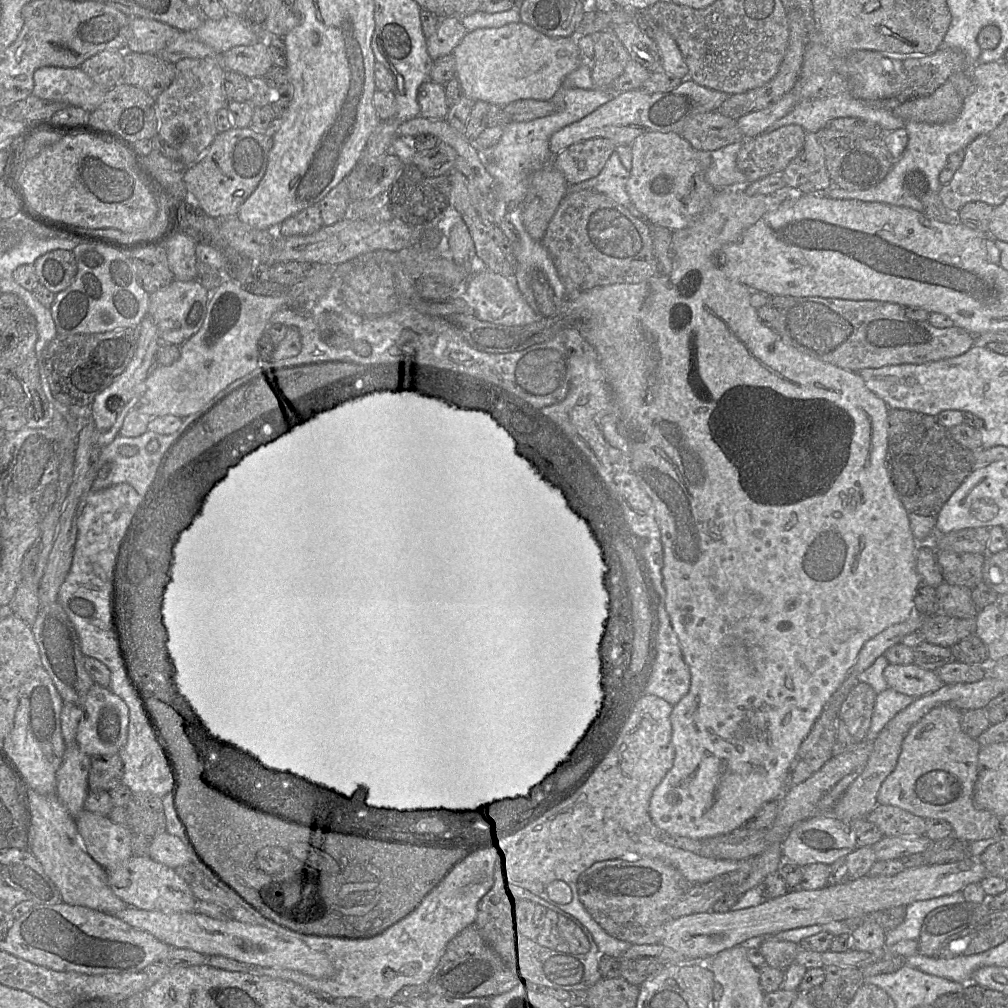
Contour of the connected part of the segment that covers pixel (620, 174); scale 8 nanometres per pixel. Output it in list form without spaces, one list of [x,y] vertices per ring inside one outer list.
[[[614,151],[598,176],[578,184],[569,185],[568,193],[581,190],[591,190],[602,193],[620,205],[628,208],[635,217],[643,218],[641,213],[632,204],[627,193],[626,185],[629,176],[629,171],[626,170],[617,152]]]

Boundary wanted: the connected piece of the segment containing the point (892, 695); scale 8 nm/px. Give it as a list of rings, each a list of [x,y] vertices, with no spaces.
[[[887,688],[876,696],[869,728],[869,736],[876,737],[887,723],[900,711],[909,706],[914,697]]]

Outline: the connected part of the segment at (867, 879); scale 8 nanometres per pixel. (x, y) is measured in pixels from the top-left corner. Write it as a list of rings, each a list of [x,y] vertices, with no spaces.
[[[969,857],[944,864],[924,863],[918,867],[905,868],[893,876],[864,875],[847,883],[828,884],[818,890],[792,889],[783,896],[764,900],[761,904],[747,909],[724,913],[709,911],[671,919],[664,925],[664,937],[660,944],[694,963],[701,963],[753,937],[773,937],[782,931],[843,921],[901,905],[907,906],[915,901],[962,891],[968,884],[980,883],[988,875],[981,861]]]

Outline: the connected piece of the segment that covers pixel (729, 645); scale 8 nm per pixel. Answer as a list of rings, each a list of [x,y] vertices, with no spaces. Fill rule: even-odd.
[[[785,187],[785,188],[783,188],[783,189],[781,189],[781,190],[779,190],[779,191],[777,191],[777,192],[774,192],[774,193],[773,193],[773,194],[769,194],[769,195],[756,195],[756,196],[748,196],[748,195],[747,195],[747,194],[746,194],[746,193],[745,193],[745,192],[744,192],[744,191],[743,191],[743,188],[730,188],[730,189],[716,189],[716,190],[717,190],[717,191],[716,191],[716,193],[715,193],[715,194],[714,194],[714,196],[713,196],[713,197],[712,197],[712,199],[711,199],[711,200],[710,200],[710,202],[709,202],[709,203],[708,203],[708,205],[707,205],[707,206],[706,206],[706,208],[705,208],[705,209],[704,209],[704,210],[703,210],[703,211],[702,211],[702,212],[701,212],[701,213],[700,213],[700,215],[699,215],[699,216],[698,216],[698,217],[697,217],[697,218],[696,218],[696,219],[695,219],[695,220],[694,220],[694,221],[693,221],[693,222],[692,222],[692,223],[691,223],[691,224],[690,224],[690,225],[688,225],[688,226],[687,226],[687,227],[685,227],[685,228],[683,228],[683,229],[681,229],[681,230],[677,230],[677,231],[673,231],[673,233],[672,233],[672,243],[673,243],[673,249],[674,249],[674,262],[673,262],[673,269],[672,269],[672,271],[671,271],[671,272],[670,272],[670,273],[669,273],[669,274],[668,274],[668,275],[665,275],[665,274],[661,274],[661,272],[659,272],[659,273],[658,273],[658,274],[657,274],[657,275],[655,275],[655,276],[654,276],[654,277],[652,277],[652,278],[651,278],[651,279],[649,279],[649,280],[646,280],[646,281],[644,281],[644,282],[641,282],[641,283],[637,283],[637,284],[630,284],[630,283],[622,283],[622,284],[614,284],[614,285],[607,285],[607,286],[597,286],[597,287],[594,287],[594,288],[591,288],[591,289],[587,289],[587,290],[583,290],[583,291],[580,291],[580,292],[579,292],[579,293],[571,293],[571,294],[570,294],[570,295],[568,295],[568,296],[567,296],[567,297],[566,297],[566,299],[565,299],[565,300],[563,300],[563,303],[562,303],[562,305],[560,305],[560,312],[558,312],[558,313],[557,313],[557,314],[555,314],[555,315],[558,315],[558,316],[560,316],[560,317],[563,317],[563,318],[564,318],[564,319],[566,319],[566,320],[567,320],[567,328],[569,328],[569,329],[576,329],[576,330],[577,330],[577,331],[578,331],[578,332],[579,332],[579,333],[580,333],[580,334],[581,334],[581,335],[582,335],[582,336],[583,336],[583,337],[584,337],[584,338],[585,338],[585,340],[586,340],[586,341],[587,341],[587,342],[588,342],[588,343],[589,343],[589,344],[591,344],[591,345],[592,345],[592,346],[593,346],[593,348],[594,348],[594,349],[595,349],[595,351],[596,351],[596,354],[597,354],[597,359],[598,359],[598,361],[599,361],[599,363],[600,363],[600,365],[601,365],[601,367],[602,367],[602,368],[603,368],[603,370],[604,370],[604,372],[605,372],[605,374],[606,374],[606,377],[607,377],[607,379],[608,379],[608,382],[609,382],[609,384],[610,384],[610,386],[611,386],[611,389],[612,389],[612,391],[613,391],[613,393],[614,393],[614,396],[615,396],[615,398],[616,398],[616,400],[617,400],[617,402],[618,402],[618,404],[619,404],[619,407],[620,407],[620,410],[621,410],[621,424],[622,424],[622,432],[623,432],[623,434],[624,434],[624,435],[625,435],[625,436],[626,436],[626,438],[627,438],[627,439],[628,439],[628,441],[629,441],[629,444],[630,444],[630,452],[631,452],[631,466],[632,466],[632,469],[633,469],[633,471],[634,471],[634,472],[635,472],[635,474],[636,474],[636,476],[637,476],[637,478],[638,478],[638,479],[639,479],[639,481],[640,481],[640,483],[641,483],[641,485],[642,485],[642,487],[643,487],[643,488],[644,488],[644,490],[645,490],[645,491],[646,491],[646,492],[647,492],[647,494],[648,494],[648,495],[649,495],[649,497],[650,497],[650,498],[651,498],[651,499],[652,499],[652,502],[653,502],[653,506],[654,506],[654,516],[655,516],[655,520],[656,520],[656,522],[657,522],[657,524],[658,524],[658,526],[659,526],[659,528],[660,528],[660,534],[661,534],[661,542],[662,542],[662,547],[663,547],[663,553],[664,553],[664,565],[663,565],[663,585],[664,585],[664,587],[665,587],[665,600],[666,600],[666,608],[667,608],[667,612],[668,612],[668,615],[669,615],[669,617],[670,617],[670,621],[671,621],[671,623],[672,623],[672,626],[673,626],[673,628],[674,628],[674,630],[675,630],[675,632],[676,632],[676,634],[677,634],[677,636],[678,636],[678,639],[679,639],[679,641],[680,641],[680,644],[681,644],[681,650],[682,650],[682,654],[683,654],[683,656],[684,656],[684,659],[685,659],[685,661],[686,661],[686,663],[687,663],[687,665],[688,665],[688,667],[689,667],[689,670],[690,670],[690,674],[691,674],[691,686],[690,686],[690,689],[689,689],[689,691],[688,691],[688,693],[687,693],[687,695],[686,695],[686,696],[685,696],[685,697],[684,697],[684,698],[682,698],[682,700],[681,700],[681,701],[680,701],[680,702],[679,702],[679,703],[677,703],[677,704],[676,704],[676,705],[674,705],[674,707],[673,707],[673,711],[672,711],[672,714],[671,714],[671,723],[672,723],[672,743],[673,743],[673,746],[674,746],[674,749],[675,749],[675,758],[674,758],[674,764],[673,764],[673,766],[672,766],[672,768],[671,768],[671,769],[670,769],[670,770],[669,770],[669,771],[668,771],[668,772],[667,772],[667,774],[666,774],[666,776],[665,776],[665,777],[664,777],[664,779],[663,779],[663,780],[662,780],[662,782],[661,782],[661,783],[660,783],[660,784],[659,784],[659,785],[658,785],[658,786],[657,786],[657,787],[656,787],[656,789],[655,789],[655,790],[654,790],[654,792],[653,792],[653,794],[652,794],[652,797],[651,797],[651,800],[650,800],[650,804],[649,804],[649,814],[650,814],[650,817],[651,817],[651,819],[652,819],[652,821],[653,821],[653,822],[654,822],[654,824],[655,824],[655,825],[656,825],[656,826],[657,826],[657,827],[658,827],[658,828],[659,828],[659,829],[660,829],[660,830],[661,830],[661,832],[665,832],[665,833],[669,833],[669,834],[671,834],[671,835],[676,835],[676,836],[681,836],[681,837],[688,837],[688,838],[692,838],[692,839],[695,839],[695,840],[704,840],[704,839],[707,839],[707,838],[711,838],[711,837],[715,837],[715,836],[718,836],[718,835],[723,835],[723,834],[727,834],[727,833],[729,833],[729,832],[732,832],[732,831],[733,831],[733,830],[736,830],[736,829],[738,829],[738,828],[741,828],[741,827],[743,827],[743,826],[744,826],[744,825],[745,825],[745,823],[746,823],[746,822],[747,822],[747,821],[748,821],[748,820],[749,820],[749,819],[750,819],[750,818],[751,818],[751,817],[752,817],[752,816],[753,816],[753,815],[754,815],[754,814],[755,814],[755,813],[756,813],[756,812],[757,812],[757,811],[758,811],[758,810],[759,810],[759,808],[760,808],[760,807],[761,807],[761,806],[762,806],[762,805],[763,805],[763,804],[765,804],[765,803],[767,803],[767,802],[771,802],[771,801],[773,801],[773,800],[778,800],[778,799],[779,799],[779,798],[780,798],[780,797],[782,797],[782,796],[783,796],[783,794],[784,794],[784,793],[785,793],[785,785],[786,785],[786,782],[787,782],[787,776],[788,776],[788,773],[789,773],[789,770],[790,770],[790,766],[791,766],[791,764],[792,764],[792,762],[793,762],[793,760],[794,760],[794,758],[795,758],[795,756],[796,756],[796,754],[797,754],[797,752],[798,752],[798,750],[799,750],[799,748],[800,748],[800,746],[801,746],[801,744],[802,744],[802,742],[803,742],[803,741],[804,741],[804,739],[805,739],[805,738],[806,738],[806,736],[807,736],[807,735],[808,735],[808,734],[809,734],[809,732],[810,732],[810,730],[811,730],[811,729],[812,729],[812,727],[813,727],[813,725],[814,725],[814,723],[815,723],[815,722],[816,722],[816,720],[817,720],[817,719],[818,719],[818,718],[819,718],[819,716],[820,716],[820,715],[821,715],[821,713],[822,713],[822,711],[823,711],[823,709],[824,709],[824,708],[825,708],[825,707],[826,707],[826,705],[827,705],[827,704],[828,704],[828,702],[829,702],[829,701],[830,701],[830,699],[831,699],[831,697],[832,697],[832,695],[833,695],[833,694],[834,694],[834,693],[835,693],[835,692],[836,692],[836,691],[837,691],[837,690],[838,690],[838,688],[839,688],[839,687],[840,687],[840,686],[841,686],[841,684],[842,684],[842,683],[843,683],[843,682],[844,682],[844,680],[845,680],[845,679],[846,679],[846,678],[847,678],[847,677],[848,677],[848,675],[849,675],[849,674],[850,674],[850,672],[851,672],[851,670],[852,670],[852,668],[853,668],[853,667],[854,667],[854,665],[855,665],[855,663],[856,663],[856,660],[857,660],[857,657],[858,657],[858,654],[859,654],[859,652],[860,652],[860,650],[861,650],[861,648],[862,648],[862,647],[863,647],[863,645],[864,645],[864,644],[865,644],[865,643],[866,643],[866,642],[867,642],[867,641],[868,641],[868,640],[870,640],[870,639],[871,639],[871,638],[873,638],[873,637],[874,637],[874,636],[876,636],[876,635],[877,635],[877,634],[879,634],[879,633],[880,633],[880,632],[882,632],[882,631],[883,631],[883,630],[885,630],[885,629],[887,629],[887,628],[888,628],[888,627],[890,627],[890,626],[892,626],[892,625],[894,625],[894,624],[898,624],[898,623],[901,623],[901,622],[904,622],[904,621],[906,621],[906,620],[907,620],[907,619],[908,619],[908,618],[910,618],[910,617],[911,617],[911,616],[912,616],[912,614],[913,614],[913,613],[914,613],[914,612],[916,612],[916,611],[915,611],[915,606],[914,606],[914,597],[915,597],[915,595],[916,595],[916,592],[917,592],[917,590],[918,590],[918,588],[919,588],[919,587],[920,587],[920,586],[921,586],[921,584],[922,584],[922,581],[921,581],[921,578],[920,578],[920,576],[919,576],[919,574],[918,574],[918,572],[917,572],[917,569],[916,569],[916,551],[917,551],[917,549],[918,549],[918,547],[919,547],[919,542],[918,542],[918,541],[917,541],[917,540],[916,540],[916,539],[915,539],[915,538],[914,538],[914,536],[913,536],[913,534],[912,534],[912,531],[911,531],[911,528],[910,528],[910,520],[909,520],[909,516],[908,516],[908,514],[909,514],[909,513],[908,513],[908,512],[907,512],[907,510],[906,510],[906,509],[905,509],[905,508],[904,508],[904,506],[903,506],[903,504],[902,504],[902,502],[901,502],[901,501],[900,501],[900,499],[899,499],[899,497],[898,497],[898,495],[897,495],[897,493],[896,493],[896,491],[895,491],[895,488],[894,488],[894,485],[893,485],[893,483],[892,483],[892,480],[891,480],[891,477],[890,477],[890,473],[889,473],[889,469],[888,469],[888,415],[889,415],[889,408],[888,408],[888,406],[887,406],[887,404],[886,404],[886,403],[885,403],[885,402],[884,402],[884,401],[883,401],[883,400],[882,400],[882,399],[881,399],[881,398],[879,398],[879,397],[878,397],[878,396],[877,396],[877,395],[876,395],[876,394],[875,394],[875,393],[874,393],[874,392],[872,392],[872,391],[871,391],[871,390],[869,390],[869,389],[868,389],[868,388],[867,388],[867,386],[866,386],[866,384],[865,384],[865,382],[864,382],[864,380],[863,380],[863,378],[862,378],[862,377],[861,377],[861,376],[860,376],[860,375],[859,375],[859,374],[858,374],[858,373],[857,373],[857,372],[852,372],[852,371],[848,371],[848,370],[846,370],[846,369],[843,369],[843,368],[841,368],[841,367],[838,367],[838,366],[836,366],[836,365],[833,365],[833,364],[830,364],[830,363],[827,363],[827,362],[824,362],[824,361],[821,361],[821,360],[819,360],[819,359],[816,359],[816,358],[814,358],[814,357],[812,357],[812,356],[810,356],[810,355],[808,355],[808,354],[805,354],[805,353],[803,353],[803,352],[801,352],[801,351],[799,351],[799,350],[797,350],[797,349],[796,349],[796,348],[794,348],[794,347],[793,347],[793,346],[790,346],[790,345],[789,345],[789,344],[787,344],[787,343],[785,343],[785,342],[784,342],[784,341],[783,341],[783,340],[782,340],[782,339],[781,339],[781,337],[780,337],[780,336],[779,336],[779,335],[778,335],[778,334],[777,334],[777,332],[776,332],[776,331],[775,331],[775,330],[774,330],[774,329],[772,329],[772,328],[769,328],[769,327],[767,327],[767,326],[765,326],[765,325],[763,325],[763,324],[762,324],[762,323],[761,323],[761,321],[760,321],[760,319],[759,319],[759,317],[758,317],[758,314],[757,314],[757,309],[756,309],[756,308],[754,308],[754,307],[753,307],[753,306],[752,306],[752,305],[751,305],[751,303],[750,303],[750,299],[751,299],[751,295],[752,295],[752,293],[753,293],[753,291],[752,291],[752,290],[751,290],[751,289],[750,289],[750,288],[749,288],[749,287],[748,287],[748,286],[746,286],[746,285],[744,285],[744,284],[742,284],[742,283],[740,283],[740,282],[738,282],[738,281],[735,281],[735,280],[732,280],[732,279],[730,279],[730,278],[728,278],[728,277],[727,277],[727,276],[726,276],[726,275],[725,275],[725,273],[724,273],[724,271],[723,271],[723,263],[722,263],[722,256],[721,256],[721,250],[722,250],[722,248],[723,248],[723,247],[724,247],[724,246],[725,246],[725,245],[727,245],[727,244],[730,244],[730,243],[733,243],[733,242],[735,242],[735,241],[737,241],[737,240],[738,240],[738,239],[739,239],[739,238],[740,238],[740,237],[741,237],[741,235],[742,235],[742,234],[743,234],[743,233],[744,233],[744,232],[745,232],[745,231],[746,231],[746,230],[747,230],[747,229],[748,229],[748,228],[750,228],[750,227],[751,227],[751,226],[753,226],[753,225],[754,225],[754,224],[755,224],[755,223],[757,223],[757,222],[758,222],[758,221],[759,221],[759,220],[760,220],[760,219],[761,219],[761,218],[763,218],[763,217],[764,217],[764,216],[765,216],[765,215],[766,215],[766,214],[768,214],[768,213],[770,213],[770,212],[772,212],[772,211],[774,211],[774,210],[776,210],[776,209],[777,209],[777,208],[778,208],[778,207],[779,207],[779,206],[780,206],[780,205],[781,205],[781,204],[782,204],[782,203],[783,203],[783,202],[784,202],[784,201],[786,201],[786,200],[787,200],[787,199],[789,199],[789,198],[791,198],[791,196],[792,196],[792,195],[802,195],[802,194],[807,194],[807,193],[802,193],[802,192],[801,192],[801,191],[797,191],[797,190],[795,190],[795,189],[793,189],[793,188],[790,188],[790,187]],[[716,259],[717,259],[717,260],[719,260],[719,259],[720,259],[720,260],[721,260],[721,264],[719,264],[719,265],[718,265],[718,264],[717,264],[717,263],[716,263]]]

